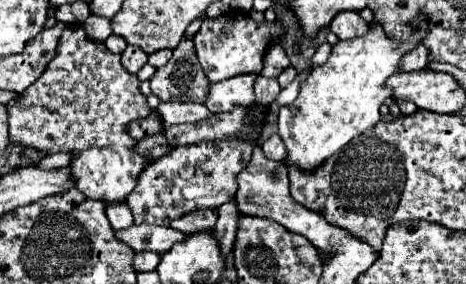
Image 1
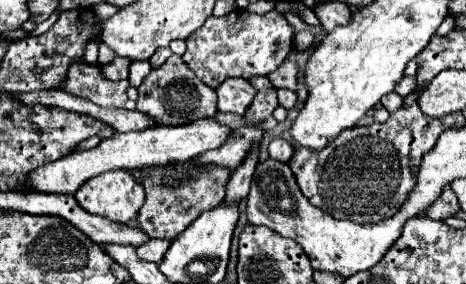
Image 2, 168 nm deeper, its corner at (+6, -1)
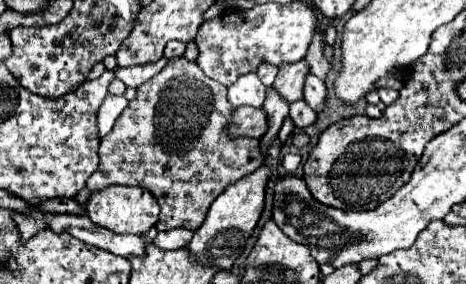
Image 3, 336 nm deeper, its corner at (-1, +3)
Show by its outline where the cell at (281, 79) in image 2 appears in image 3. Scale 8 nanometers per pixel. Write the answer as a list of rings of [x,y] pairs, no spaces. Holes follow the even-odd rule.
[[[309,73],[305,79],[305,101],[313,107],[313,111],[321,111],[325,105],[325,97],[327,97],[325,83]]]

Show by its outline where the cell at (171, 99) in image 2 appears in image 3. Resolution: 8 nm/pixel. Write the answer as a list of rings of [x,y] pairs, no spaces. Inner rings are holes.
[[[175,57],[171,59],[155,77],[151,77],[147,83],[143,83],[139,89],[137,89],[137,97],[135,101],[129,101],[129,105],[123,109],[123,113],[119,115],[115,127],[111,133],[107,133],[103,139],[101,139],[101,147],[99,147],[99,157],[101,157],[101,163],[97,167],[97,171],[87,179],[87,189],[91,191],[99,191],[99,189],[105,189],[109,185],[139,185],[139,187],[145,187],[147,191],[151,191],[161,207],[161,213],[159,213],[159,221],[157,221],[157,229],[159,231],[169,231],[169,229],[175,229],[175,227],[183,227],[183,229],[191,229],[195,231],[205,215],[207,215],[207,209],[211,205],[211,201],[223,193],[231,183],[239,181],[241,177],[253,173],[255,169],[259,169],[265,161],[265,157],[259,157],[259,145],[255,139],[229,139],[227,137],[227,125],[231,121],[231,111],[233,111],[233,105],[227,101],[227,87],[223,87],[221,83],[209,79],[195,61],[189,61],[185,57]]]

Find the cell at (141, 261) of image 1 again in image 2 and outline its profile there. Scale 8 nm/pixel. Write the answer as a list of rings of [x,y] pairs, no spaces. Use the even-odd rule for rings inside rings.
[[[150,239],[144,245],[140,245],[136,251],[138,251],[140,259],[160,263],[164,259],[164,253],[168,251],[168,247],[170,247],[170,243],[164,239]]]

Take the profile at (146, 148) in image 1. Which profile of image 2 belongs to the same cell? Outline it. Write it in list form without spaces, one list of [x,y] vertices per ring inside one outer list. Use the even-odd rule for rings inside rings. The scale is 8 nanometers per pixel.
[[[198,119],[190,125],[182,127],[152,127],[136,133],[116,133],[110,139],[104,139],[98,147],[88,151],[74,151],[68,157],[62,157],[60,161],[48,163],[28,175],[32,191],[40,193],[76,193],[84,181],[112,171],[112,169],[142,169],[158,163],[168,161],[188,161],[192,157],[198,157],[200,153],[206,153],[210,149],[218,149],[232,137],[234,131],[220,125],[216,119]]]

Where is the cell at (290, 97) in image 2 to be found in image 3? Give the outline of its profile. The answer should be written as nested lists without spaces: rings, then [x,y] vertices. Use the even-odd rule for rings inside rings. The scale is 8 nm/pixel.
[[[301,99],[301,101],[295,101],[295,103],[291,103],[289,105],[289,115],[291,115],[291,119],[295,121],[295,125],[299,127],[299,129],[303,129],[303,127],[309,127],[313,121],[315,121],[315,111]]]

